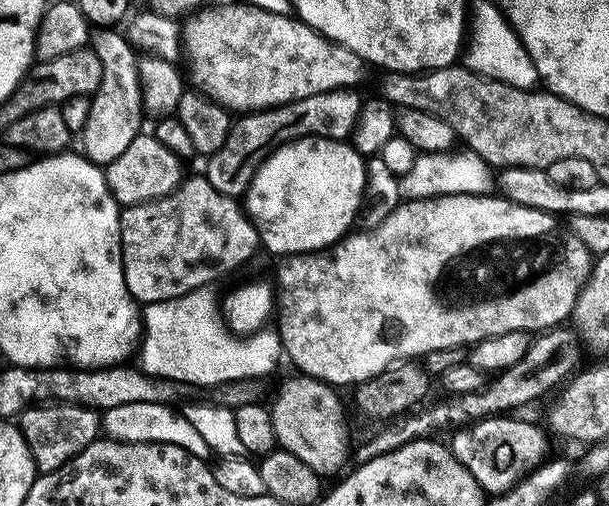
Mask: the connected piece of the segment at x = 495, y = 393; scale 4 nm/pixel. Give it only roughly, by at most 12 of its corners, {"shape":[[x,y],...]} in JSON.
{"shape":[[545,330],[479,392],[497,413],[559,388],[577,370],[573,330]]}

